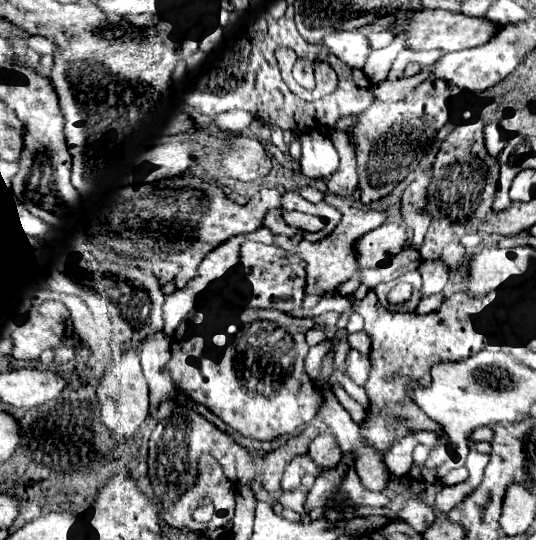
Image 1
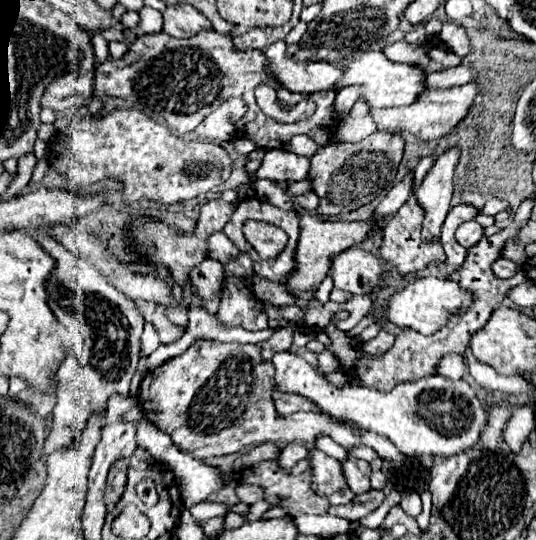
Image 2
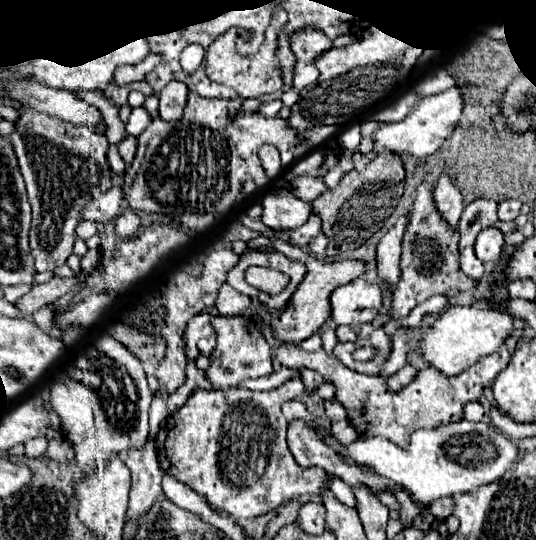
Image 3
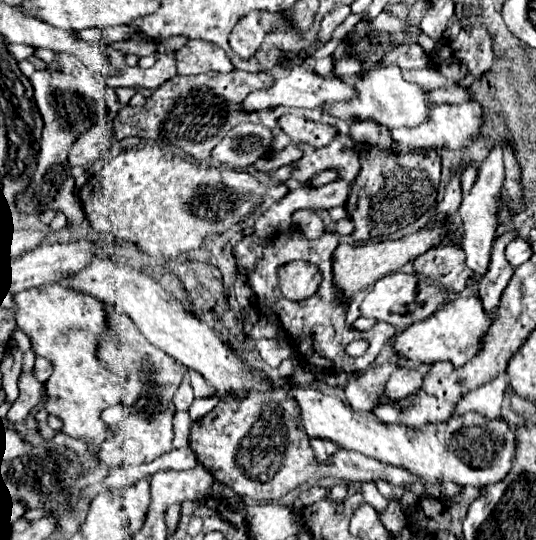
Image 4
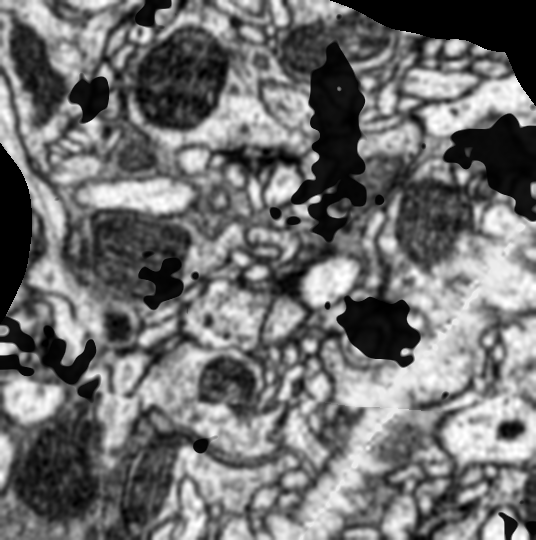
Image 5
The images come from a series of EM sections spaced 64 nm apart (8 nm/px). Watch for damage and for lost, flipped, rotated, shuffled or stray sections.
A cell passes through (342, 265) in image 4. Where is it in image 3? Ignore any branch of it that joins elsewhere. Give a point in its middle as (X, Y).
(307, 311)

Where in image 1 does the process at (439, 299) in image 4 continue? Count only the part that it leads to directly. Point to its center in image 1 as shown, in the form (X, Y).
(378, 248)

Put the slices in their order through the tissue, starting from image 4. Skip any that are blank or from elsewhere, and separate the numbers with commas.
4, 2, 3, 1, 5

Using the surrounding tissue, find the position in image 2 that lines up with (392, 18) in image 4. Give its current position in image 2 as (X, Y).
(371, 3)

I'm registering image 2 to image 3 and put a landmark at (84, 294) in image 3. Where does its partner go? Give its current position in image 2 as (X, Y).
(47, 181)

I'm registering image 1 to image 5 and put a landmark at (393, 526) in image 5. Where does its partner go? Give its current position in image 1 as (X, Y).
(408, 505)

